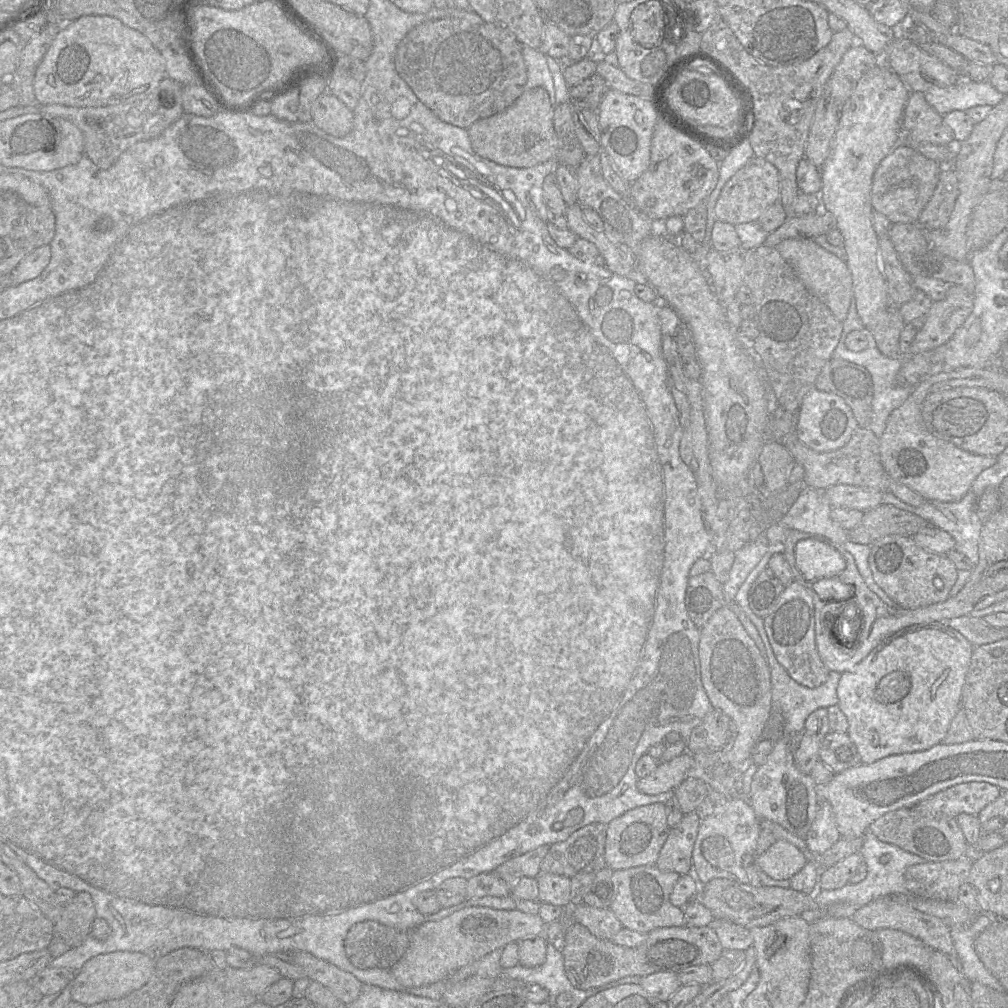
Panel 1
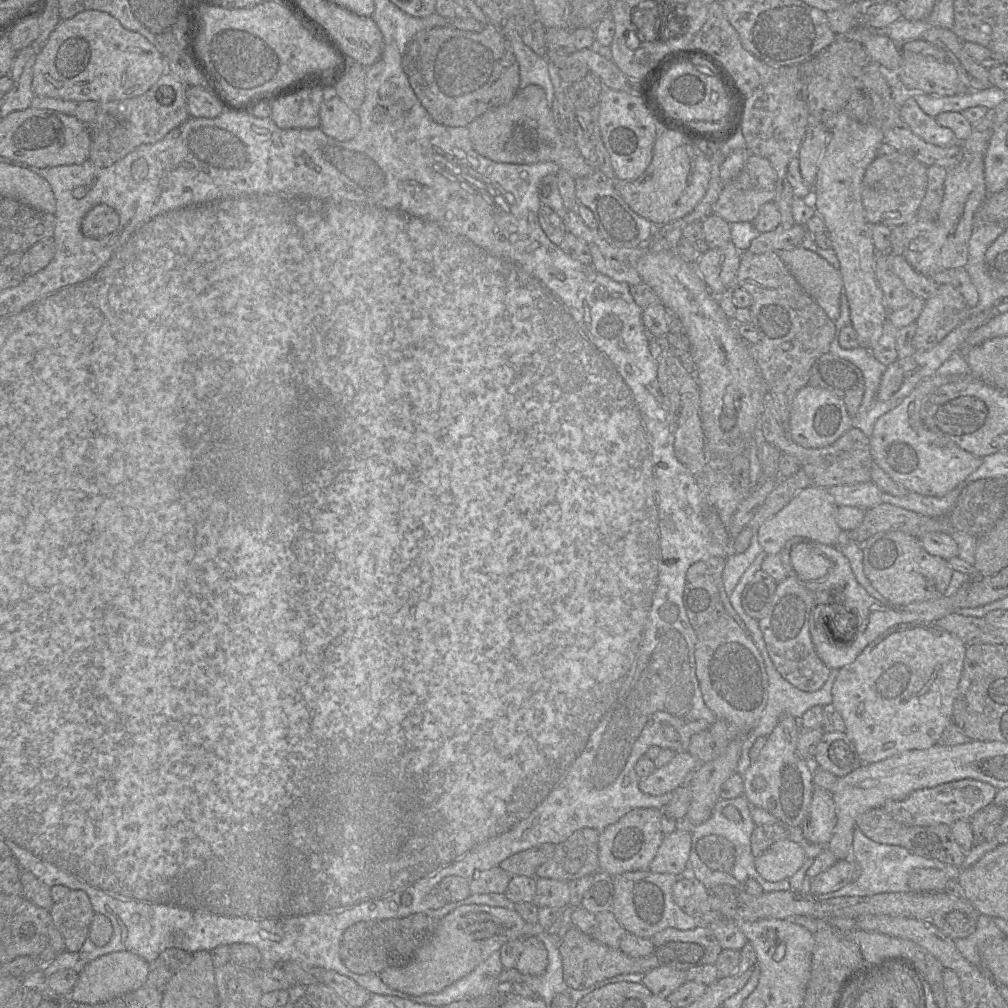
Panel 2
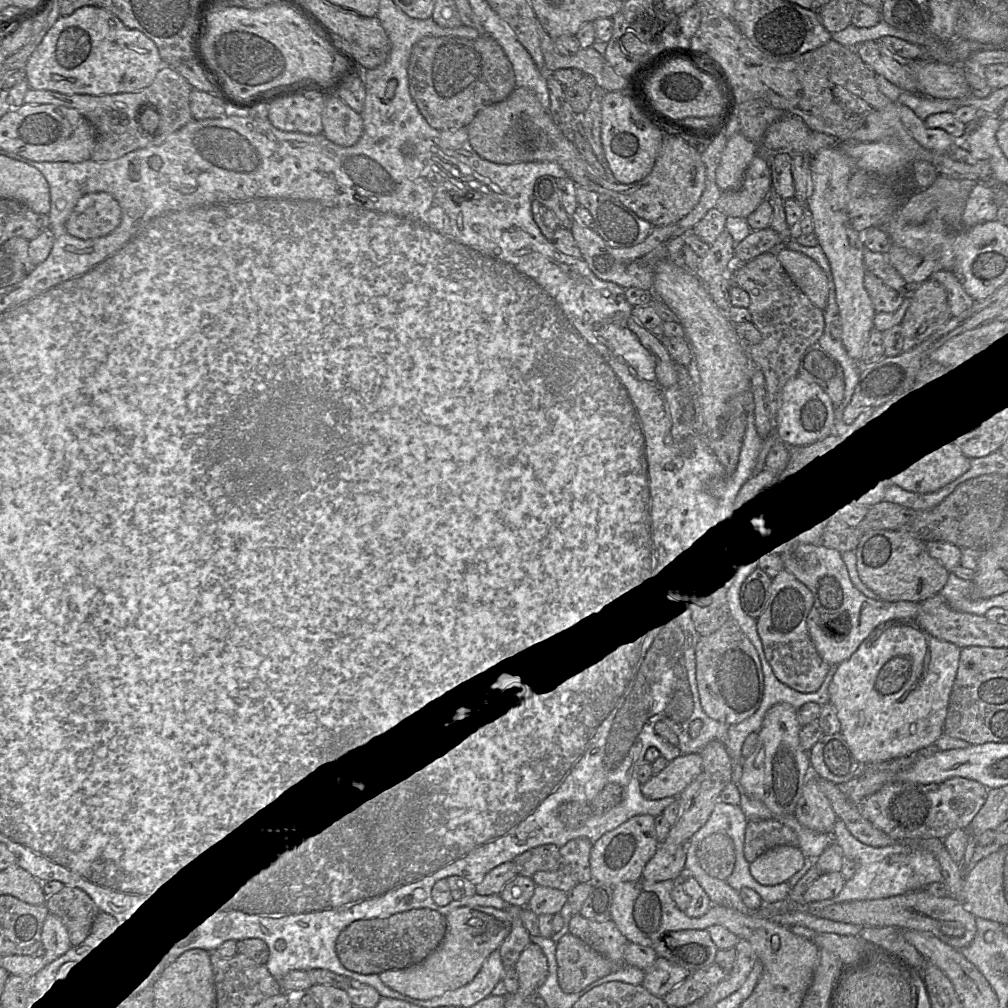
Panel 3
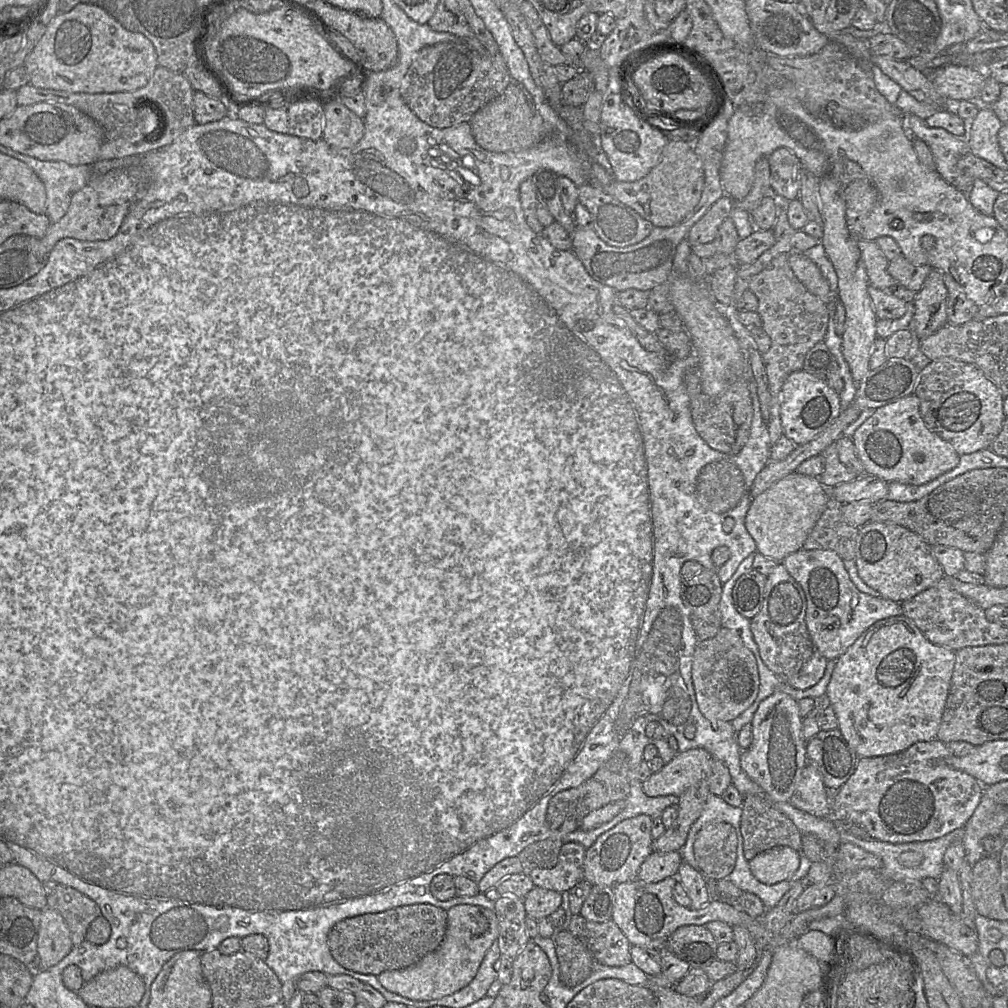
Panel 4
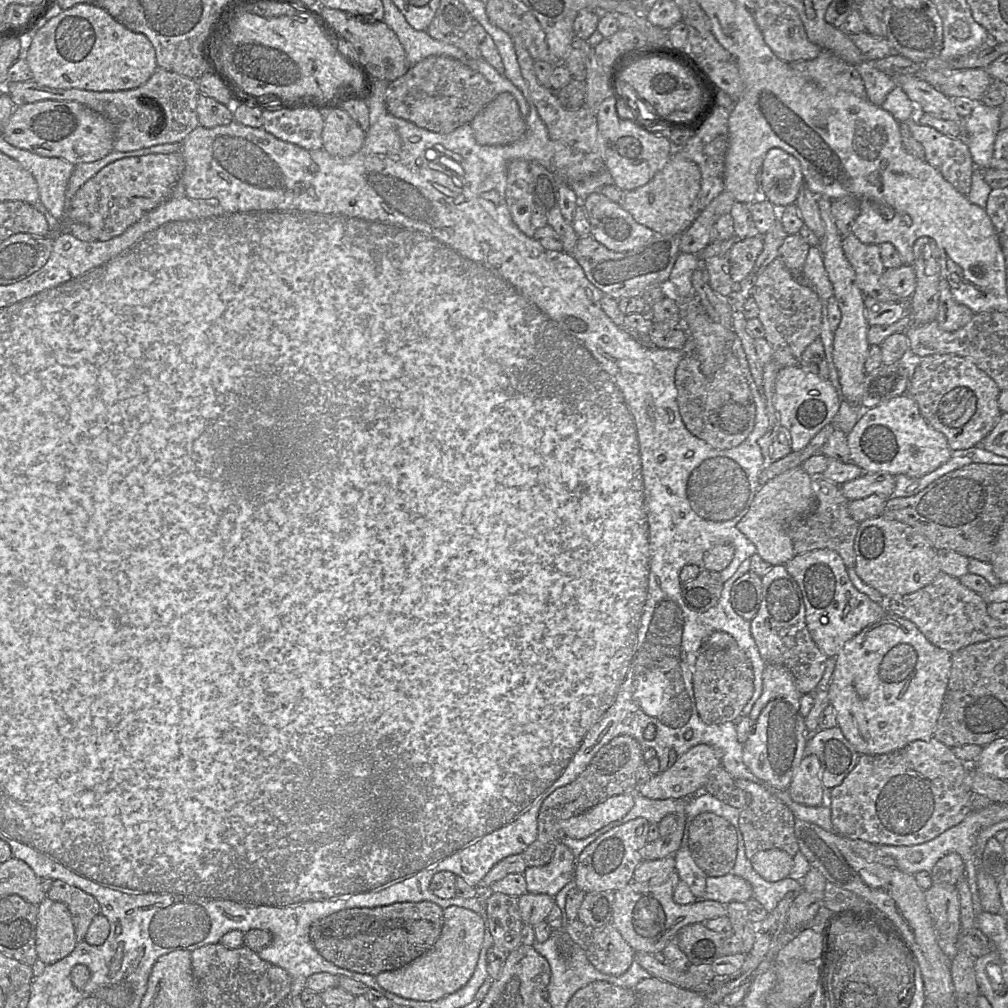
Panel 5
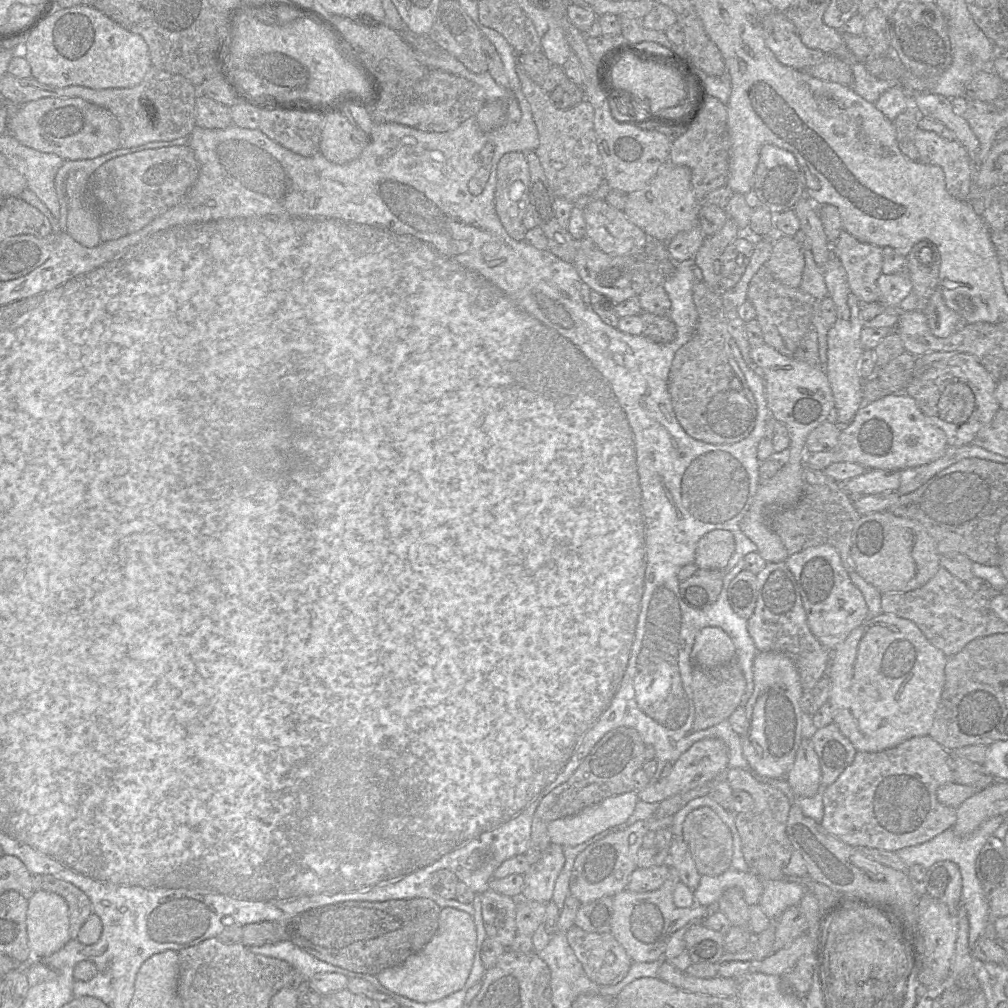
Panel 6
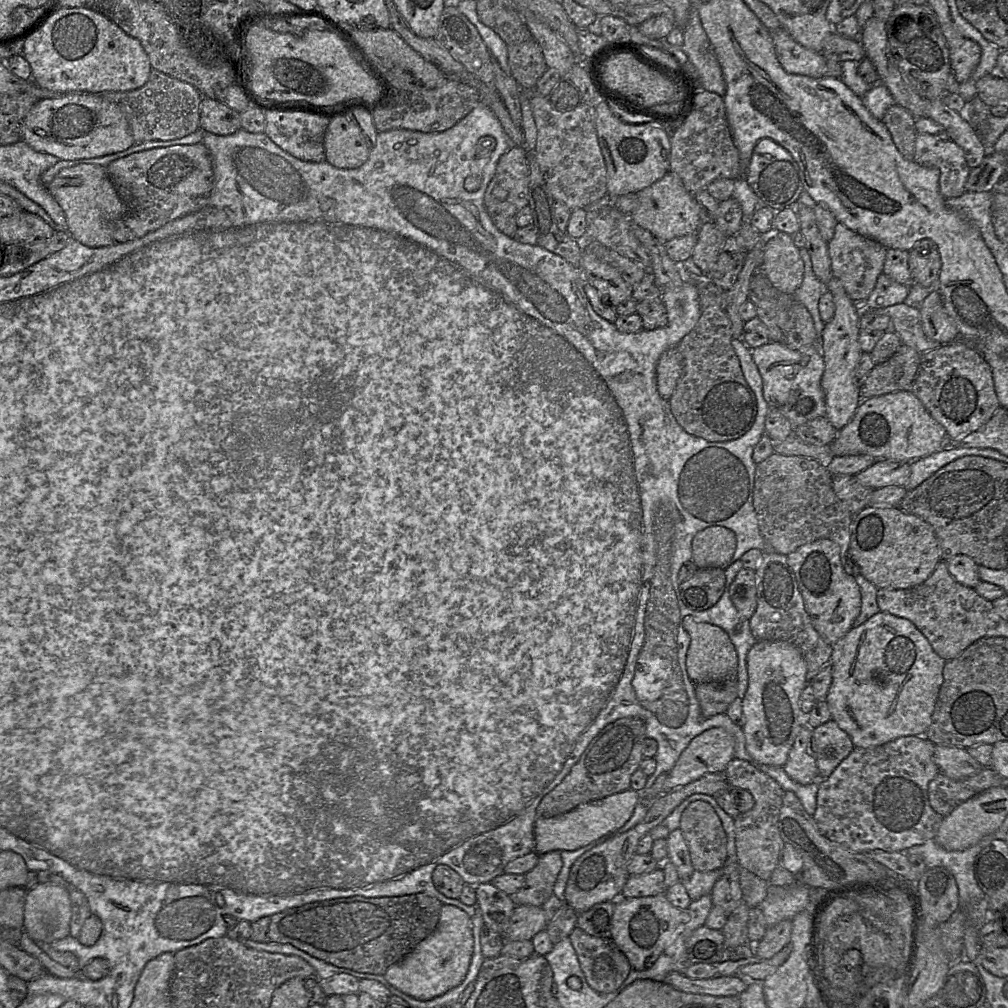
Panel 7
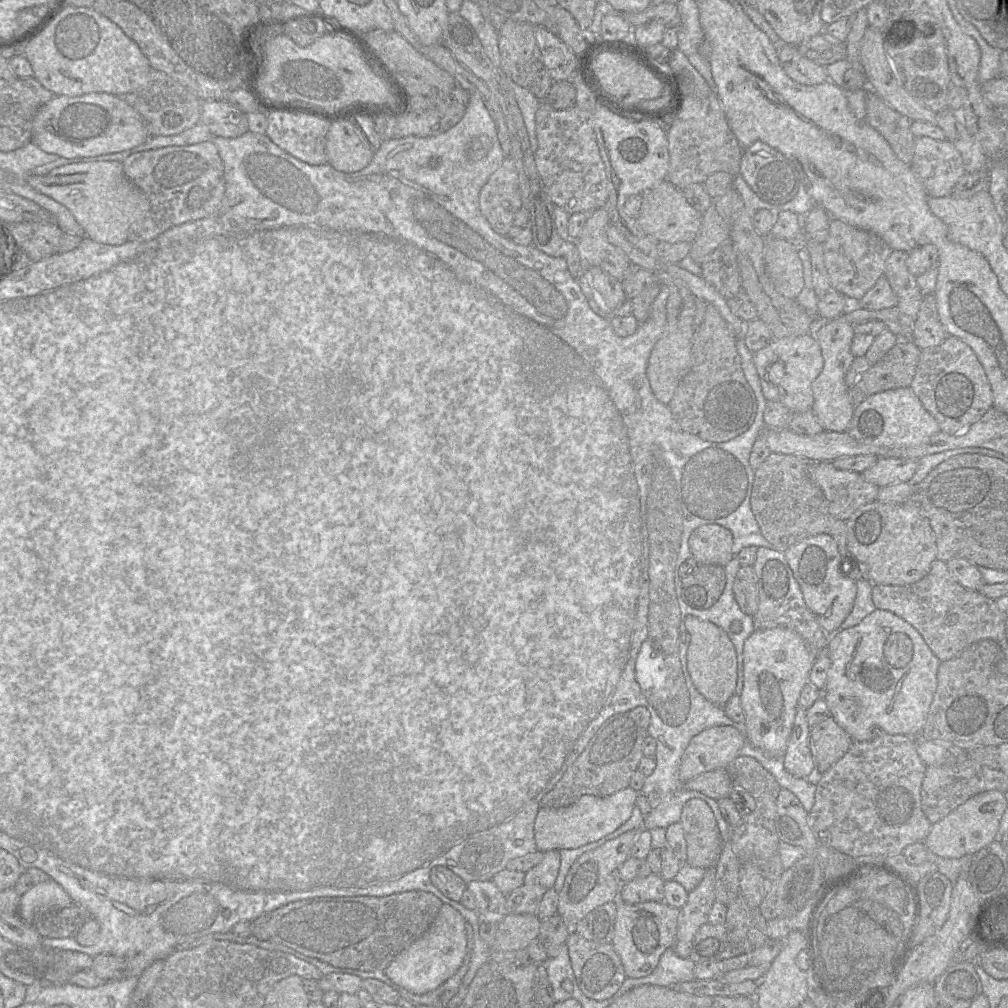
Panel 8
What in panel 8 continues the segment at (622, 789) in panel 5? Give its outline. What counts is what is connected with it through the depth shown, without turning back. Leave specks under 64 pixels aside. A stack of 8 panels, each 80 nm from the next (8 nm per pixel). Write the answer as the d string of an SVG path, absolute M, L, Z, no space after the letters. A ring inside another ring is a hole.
M645 707L618 713L606 720L591 738L584 751L568 767L562 778L544 795L540 808L563 808L576 803L583 795L606 797L629 786L643 755L650 714Z

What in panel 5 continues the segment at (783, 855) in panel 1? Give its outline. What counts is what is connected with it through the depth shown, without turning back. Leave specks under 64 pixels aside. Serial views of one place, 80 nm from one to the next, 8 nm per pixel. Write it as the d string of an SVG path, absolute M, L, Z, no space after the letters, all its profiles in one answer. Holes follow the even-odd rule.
M770 849L756 853L751 864L766 881L776 882L789 876L793 868L793 857L781 849Z

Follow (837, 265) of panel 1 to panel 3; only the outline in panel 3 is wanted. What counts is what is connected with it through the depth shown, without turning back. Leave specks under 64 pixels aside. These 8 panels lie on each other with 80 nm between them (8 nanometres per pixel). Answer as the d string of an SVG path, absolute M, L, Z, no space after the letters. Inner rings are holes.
M785 245L775 253L794 283L817 308L824 311L828 303L830 279L820 265L811 257Z

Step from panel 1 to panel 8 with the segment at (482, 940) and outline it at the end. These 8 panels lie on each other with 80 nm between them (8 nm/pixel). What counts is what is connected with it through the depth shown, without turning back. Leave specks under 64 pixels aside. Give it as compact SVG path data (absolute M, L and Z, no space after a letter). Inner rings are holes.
M442 904L430 928L403 951L386 969L385 974L397 985L415 993L435 990L461 967L467 953L466 920L449 904Z

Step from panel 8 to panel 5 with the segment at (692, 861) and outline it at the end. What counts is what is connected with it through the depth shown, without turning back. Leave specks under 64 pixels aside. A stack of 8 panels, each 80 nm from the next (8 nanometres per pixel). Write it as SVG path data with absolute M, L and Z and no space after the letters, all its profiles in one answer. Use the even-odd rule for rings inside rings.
M712 812L694 817L688 831L688 848L707 877L731 873L737 856L737 835L731 823Z

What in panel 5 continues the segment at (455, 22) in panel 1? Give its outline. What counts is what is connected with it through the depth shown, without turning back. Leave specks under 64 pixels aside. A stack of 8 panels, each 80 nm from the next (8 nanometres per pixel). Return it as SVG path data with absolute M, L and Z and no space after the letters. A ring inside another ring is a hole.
M429 56L388 84L385 103L394 117L435 133L448 134L470 124L496 96L493 86L481 73L448 56Z

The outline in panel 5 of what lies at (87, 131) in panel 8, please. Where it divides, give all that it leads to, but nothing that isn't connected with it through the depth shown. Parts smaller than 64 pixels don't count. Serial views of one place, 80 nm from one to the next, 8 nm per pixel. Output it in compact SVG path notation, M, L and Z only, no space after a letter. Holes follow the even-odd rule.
M41 100L15 107L2 136L12 146L43 157L58 157L73 165L97 161L114 151L112 123L76 101Z

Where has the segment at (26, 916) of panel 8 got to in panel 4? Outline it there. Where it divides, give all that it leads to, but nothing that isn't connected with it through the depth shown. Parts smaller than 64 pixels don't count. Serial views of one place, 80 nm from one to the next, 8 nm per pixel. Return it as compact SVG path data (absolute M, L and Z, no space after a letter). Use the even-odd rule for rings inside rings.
M50 907L41 909L37 943L37 954L41 963L33 969L33 976L59 963L72 948L71 933L62 915Z

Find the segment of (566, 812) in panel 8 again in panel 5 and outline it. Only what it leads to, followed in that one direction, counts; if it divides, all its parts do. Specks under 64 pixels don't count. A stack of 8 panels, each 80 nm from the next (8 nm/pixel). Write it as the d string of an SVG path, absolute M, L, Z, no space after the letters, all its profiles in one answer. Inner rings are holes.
M631 793L612 796L584 813L563 822L565 836L583 839L609 823L624 817L634 805Z

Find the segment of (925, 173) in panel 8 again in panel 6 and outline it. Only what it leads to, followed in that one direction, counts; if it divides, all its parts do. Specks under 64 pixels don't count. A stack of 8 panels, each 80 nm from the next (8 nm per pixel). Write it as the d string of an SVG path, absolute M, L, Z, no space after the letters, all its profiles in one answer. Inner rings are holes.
M917 129L914 140L919 152L918 160L924 164L936 165L942 168L949 194L959 200L969 200L974 180L974 163L971 161L965 147L959 141L948 141L935 132L921 129Z

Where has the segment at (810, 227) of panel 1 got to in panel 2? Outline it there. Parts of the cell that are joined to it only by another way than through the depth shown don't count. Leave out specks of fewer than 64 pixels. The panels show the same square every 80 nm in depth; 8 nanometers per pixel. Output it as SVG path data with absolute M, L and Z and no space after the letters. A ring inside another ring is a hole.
M794 224L791 228L779 225L774 230L760 233L752 240L748 251L761 254L766 252L779 252L799 246L810 236L805 225Z

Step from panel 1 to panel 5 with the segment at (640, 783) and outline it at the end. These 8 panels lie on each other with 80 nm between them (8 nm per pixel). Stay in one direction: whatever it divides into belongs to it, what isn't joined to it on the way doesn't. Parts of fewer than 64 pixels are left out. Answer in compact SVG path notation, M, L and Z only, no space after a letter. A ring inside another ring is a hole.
M698 744L637 790L650 799L692 798L702 791L710 771L718 766L721 766L719 752L710 745Z

